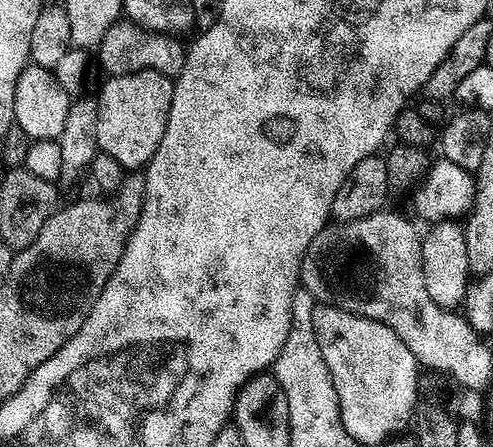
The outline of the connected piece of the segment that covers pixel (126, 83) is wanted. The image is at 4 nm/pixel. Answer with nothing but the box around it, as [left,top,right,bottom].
[96,71,174,172]

